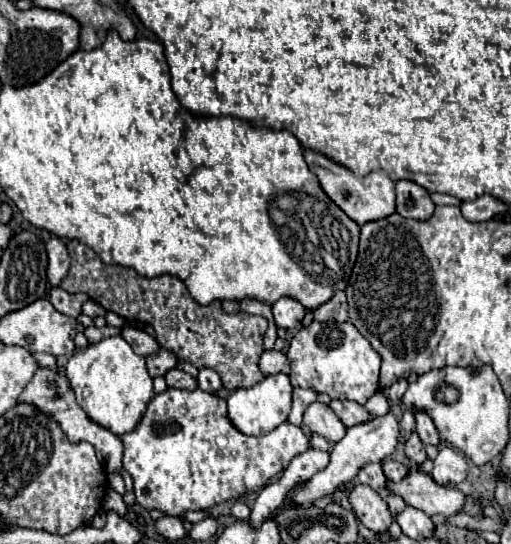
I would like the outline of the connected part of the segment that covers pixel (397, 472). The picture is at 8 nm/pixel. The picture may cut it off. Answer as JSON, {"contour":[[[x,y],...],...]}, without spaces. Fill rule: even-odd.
{"contour":[[[386,459],[386,461],[382,463],[382,469],[384,469],[384,473],[386,473],[386,477],[388,477],[390,481],[400,481],[400,479],[404,479],[404,477],[410,473],[408,467],[404,467],[402,463],[392,461],[392,459]]]}

